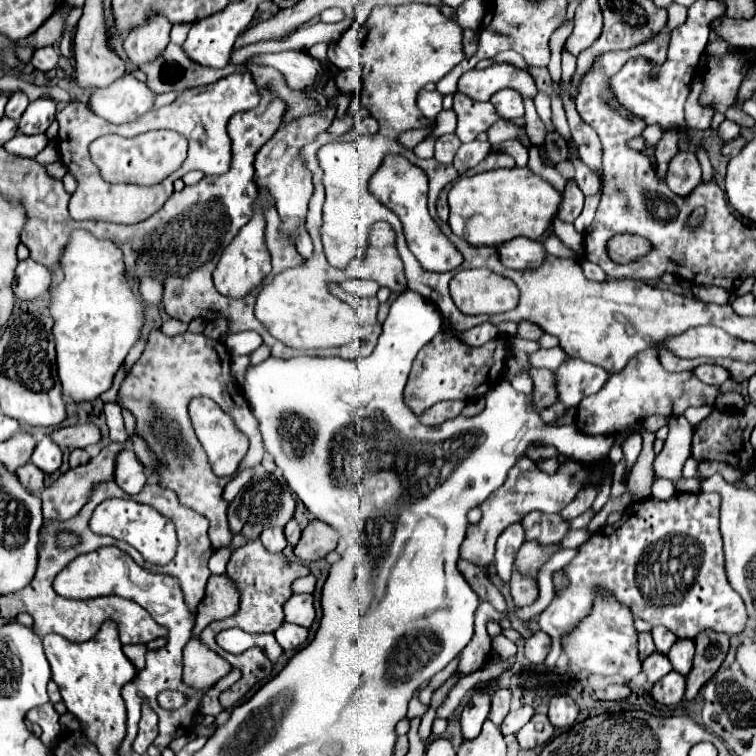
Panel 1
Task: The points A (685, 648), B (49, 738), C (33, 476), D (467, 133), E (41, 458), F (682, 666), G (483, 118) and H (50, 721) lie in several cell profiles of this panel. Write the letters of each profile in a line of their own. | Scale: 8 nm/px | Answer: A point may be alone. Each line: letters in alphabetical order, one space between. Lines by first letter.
A F
B H
C
D G
E

